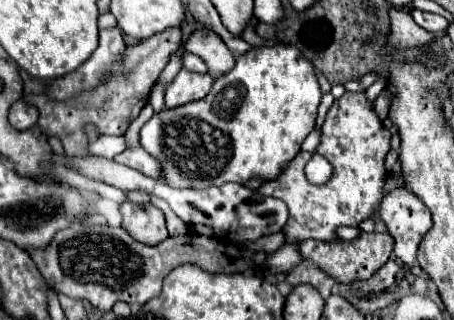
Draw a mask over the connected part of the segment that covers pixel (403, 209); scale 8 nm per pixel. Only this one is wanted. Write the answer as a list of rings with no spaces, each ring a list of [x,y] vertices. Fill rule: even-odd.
[[[395,189],[381,203],[381,219],[395,239],[395,255],[407,265],[415,265],[417,247],[431,227],[431,213],[409,189]]]

